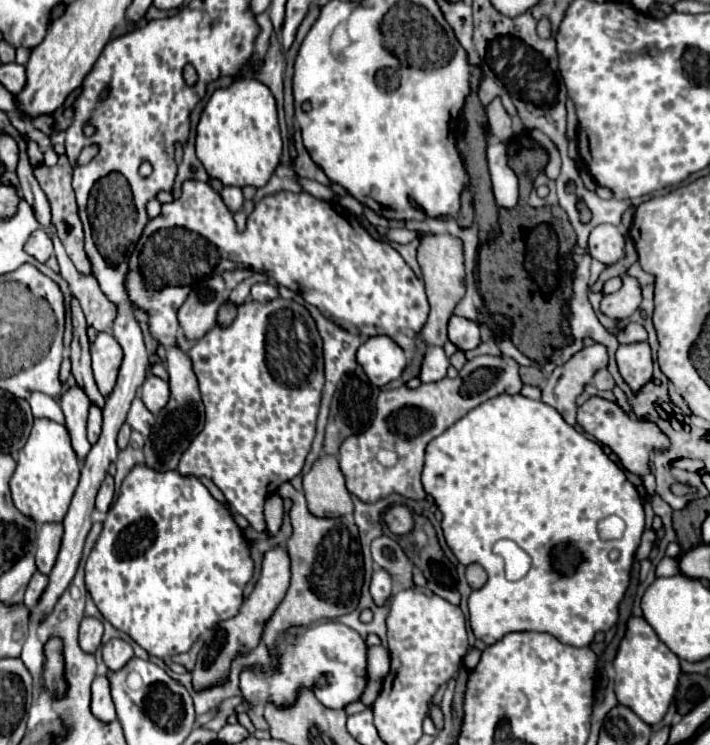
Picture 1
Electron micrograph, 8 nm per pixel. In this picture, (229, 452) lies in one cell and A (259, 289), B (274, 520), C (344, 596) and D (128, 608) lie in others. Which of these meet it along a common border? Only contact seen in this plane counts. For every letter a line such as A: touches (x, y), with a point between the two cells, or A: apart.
A: touches (261, 301)
B: touches (262, 510)
C: touches (281, 485)
D: touches (188, 474)

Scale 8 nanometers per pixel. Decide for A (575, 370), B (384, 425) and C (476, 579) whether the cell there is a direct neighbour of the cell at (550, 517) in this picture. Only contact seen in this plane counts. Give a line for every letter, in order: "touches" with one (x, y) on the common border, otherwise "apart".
A: touches (557, 412)
B: touches (453, 424)
C: touches (485, 572)

